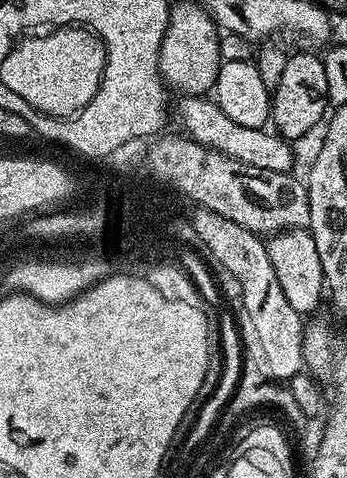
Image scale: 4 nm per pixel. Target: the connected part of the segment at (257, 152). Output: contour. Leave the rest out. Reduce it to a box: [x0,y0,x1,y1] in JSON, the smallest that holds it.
[177,96,294,173]

